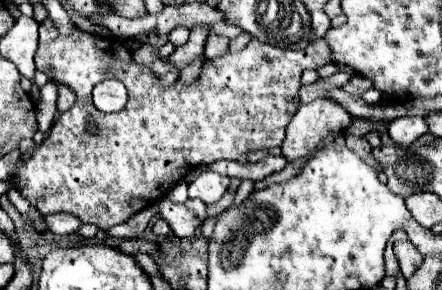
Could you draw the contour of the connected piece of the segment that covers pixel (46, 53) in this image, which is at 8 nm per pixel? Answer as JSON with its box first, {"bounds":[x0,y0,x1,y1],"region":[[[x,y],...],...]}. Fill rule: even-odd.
{"bounds":[16,17,330,229],"region":[[[46,17],[40,23],[36,67],[48,77],[76,91],[78,101],[72,105],[72,109],[68,109],[54,121],[50,137],[46,137],[44,143],[36,147],[32,157],[22,163],[16,173],[16,189],[40,211],[40,215],[68,211],[70,215],[76,215],[82,223],[92,223],[100,229],[120,225],[140,209],[160,201],[164,197],[164,185],[168,195],[168,191],[178,185],[180,179],[184,179],[192,169],[204,163],[212,163],[218,159],[236,161],[238,157],[256,149],[280,147],[284,141],[286,125],[298,111],[296,95],[300,89],[302,71],[328,63],[330,51],[324,39],[316,39],[300,51],[282,49],[252,39],[246,49],[238,53],[228,53],[216,61],[208,61],[202,75],[192,85],[174,83],[170,87],[164,87],[148,67],[136,65],[132,61],[130,49],[124,47],[118,37],[106,39],[86,31],[64,37]],[[104,79],[120,79],[128,87],[128,103],[118,113],[100,113],[90,101],[92,87]],[[88,117],[92,117],[98,125],[96,135],[90,135],[86,131]]]}

